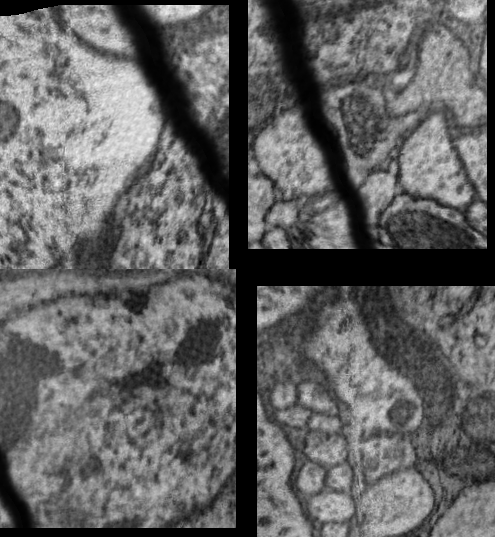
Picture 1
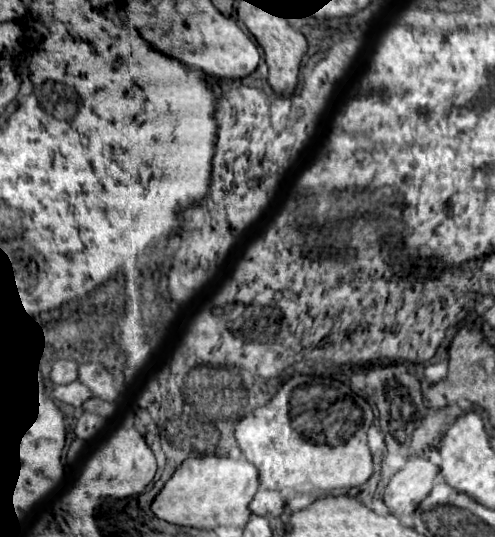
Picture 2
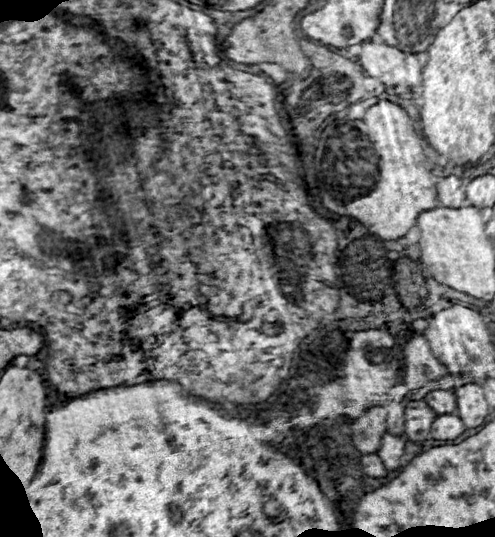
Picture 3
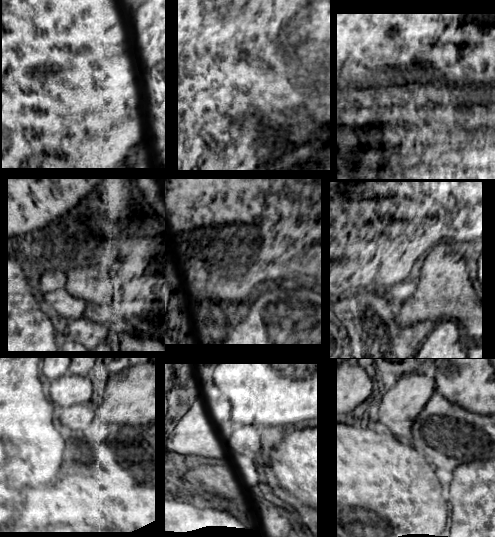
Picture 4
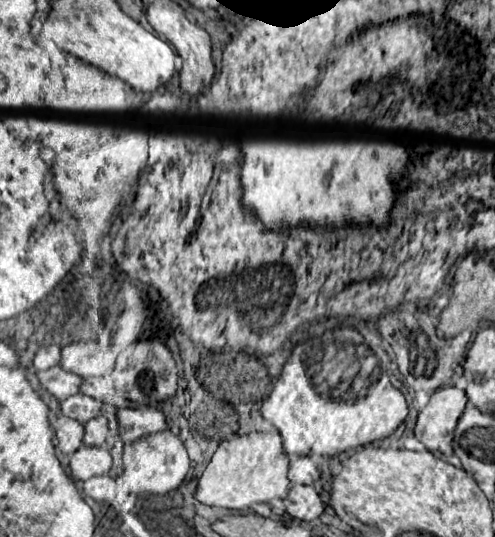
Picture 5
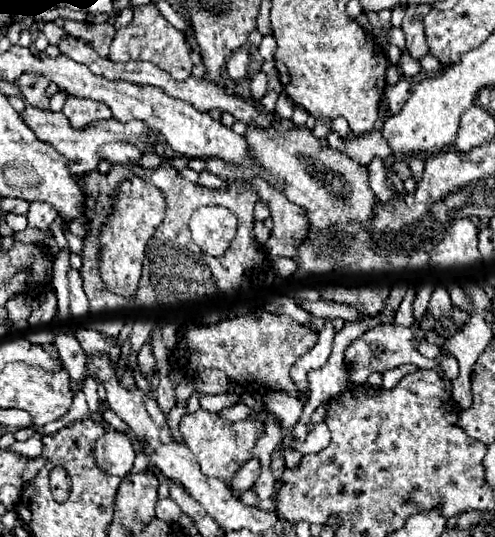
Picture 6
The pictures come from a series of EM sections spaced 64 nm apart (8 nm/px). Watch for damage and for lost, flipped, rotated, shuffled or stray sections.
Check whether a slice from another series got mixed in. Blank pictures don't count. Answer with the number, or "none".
6

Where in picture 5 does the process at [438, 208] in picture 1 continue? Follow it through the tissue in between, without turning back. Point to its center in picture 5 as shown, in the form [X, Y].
[486, 446]

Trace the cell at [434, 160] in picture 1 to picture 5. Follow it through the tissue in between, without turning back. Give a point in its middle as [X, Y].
[493, 384]

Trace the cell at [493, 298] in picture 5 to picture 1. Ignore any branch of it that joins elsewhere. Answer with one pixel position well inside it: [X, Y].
[444, 74]

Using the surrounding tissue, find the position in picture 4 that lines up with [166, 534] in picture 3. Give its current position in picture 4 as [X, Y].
[19, 61]

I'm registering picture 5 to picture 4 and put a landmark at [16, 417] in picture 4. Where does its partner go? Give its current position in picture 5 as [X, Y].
[42, 494]

